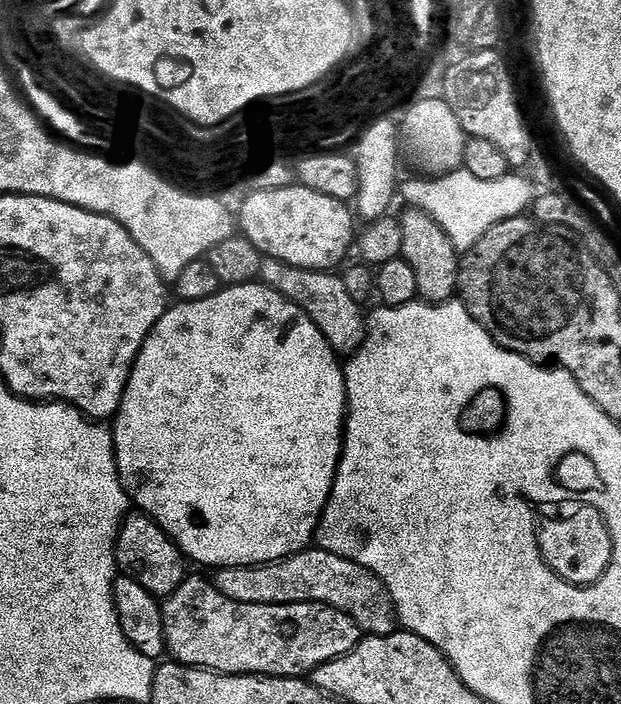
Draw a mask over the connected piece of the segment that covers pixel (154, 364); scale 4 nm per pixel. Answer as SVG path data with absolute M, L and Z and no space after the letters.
M263 282L221 287L202 302L176 302L150 330L132 367L120 408L114 417L112 438L116 441L116 465L128 499L149 516L170 539L176 542L189 561L205 564L211 570L234 566L256 567L285 560L313 543L320 515L334 486L340 455L344 449L344 421L348 415L348 395L341 357L326 342L322 330L294 302L267 288Z

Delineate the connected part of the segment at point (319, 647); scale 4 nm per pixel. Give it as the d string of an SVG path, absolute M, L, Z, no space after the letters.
M189 575L174 590L174 594L163 601L164 633L167 651L177 664L191 668L207 668L210 672L222 672L226 676L290 676L307 677L315 668L350 654L358 646L362 633L358 622L340 608L325 604L247 604L236 602L222 594L211 579Z

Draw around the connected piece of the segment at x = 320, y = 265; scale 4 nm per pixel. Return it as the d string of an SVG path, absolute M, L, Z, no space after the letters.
M303 186L282 190L262 188L249 193L240 212L238 208L238 228L245 238L258 246L265 258L317 270L335 269L335 264L343 265L349 259L348 251L351 248L353 251L358 227L353 209L345 201L318 194Z

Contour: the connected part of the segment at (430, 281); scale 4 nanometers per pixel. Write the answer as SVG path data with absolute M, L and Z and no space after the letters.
M408 208L405 216L399 217L402 238L401 257L414 266L414 275L420 291L419 299L429 304L446 304L457 295L460 286L461 253L457 252L454 242L446 238L446 230L417 208Z

